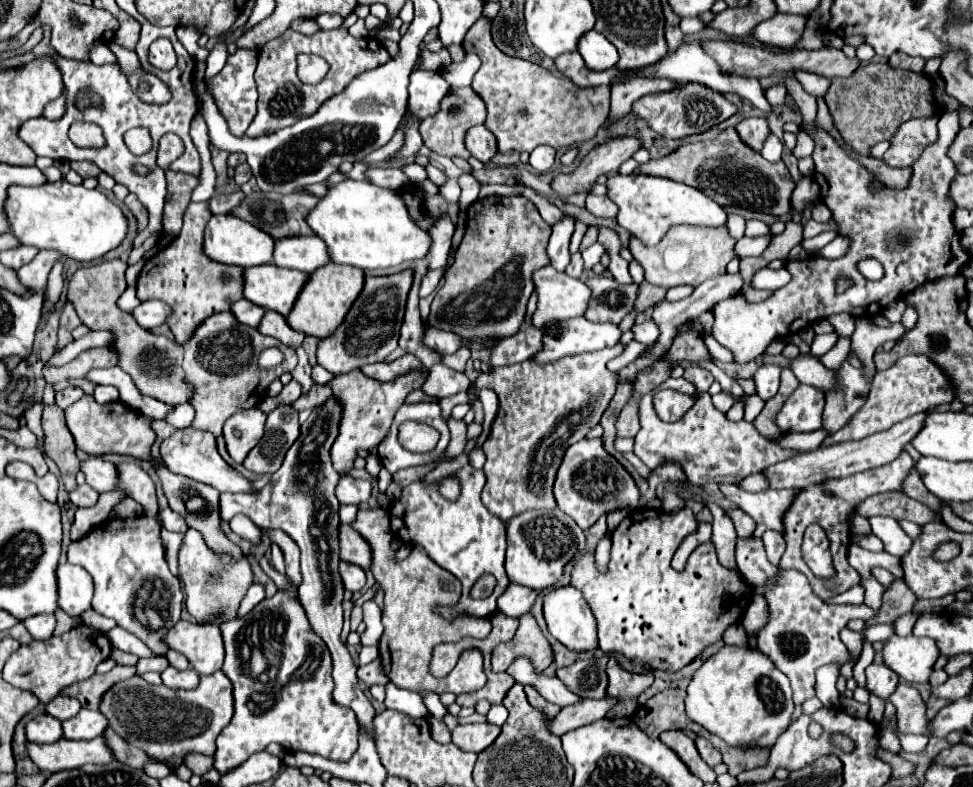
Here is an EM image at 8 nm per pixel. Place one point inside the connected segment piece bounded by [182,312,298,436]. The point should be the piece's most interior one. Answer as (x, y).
(221, 357)

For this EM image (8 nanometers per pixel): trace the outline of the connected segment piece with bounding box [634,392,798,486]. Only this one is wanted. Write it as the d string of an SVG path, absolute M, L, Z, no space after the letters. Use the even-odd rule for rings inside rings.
M654 392L644 394L644 396L640 398L640 402L638 402L638 418L640 418L640 428L642 428L642 430L640 430L640 434L636 434L634 454L636 454L646 466L650 466L650 468L660 466L664 460L676 460L676 462L680 462L682 468L684 468L684 472L686 472L686 476L688 476L688 482L690 482L692 486L704 486L704 484L708 484L710 478L716 480L718 484L720 484L720 482L736 482L736 472L738 472L738 468L768 468L768 466L772 466L772 464L776 464L776 462L780 462L780 460L784 460L784 458L788 458L788 456L792 456L792 454L798 454L798 452L794 452L794 450L784 450L784 448L780 448L774 440L764 438L764 436L762 436L750 422L746 422L746 420L730 422L730 420L724 416L724 412L720 412L720 410L714 408L714 404L712 404L712 400L710 400L710 394L702 394L702 396L698 398L698 402L692 406L692 410L688 410L688 414L686 414L682 420L678 420L678 422L674 422L674 424L666 424L666 422L662 422L662 420L658 418L658 414L656 414L654 408L652 408L652 394L654 394Z

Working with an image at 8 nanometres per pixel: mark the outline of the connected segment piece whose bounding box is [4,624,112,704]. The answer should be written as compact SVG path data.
M78 624L62 636L52 636L40 642L34 640L26 646L20 646L20 650L16 650L4 666L4 680L20 690L36 694L36 698L46 704L50 698L58 696L66 686L88 680L96 672L96 666L110 656L110 650L112 646L104 632L94 630L86 624Z

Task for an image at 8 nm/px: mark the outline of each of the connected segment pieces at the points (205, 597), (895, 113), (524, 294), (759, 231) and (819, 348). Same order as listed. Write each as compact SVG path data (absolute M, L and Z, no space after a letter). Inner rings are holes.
M188 530L184 534L184 540L180 544L178 552L178 576L184 584L186 592L186 610L198 620L232 620L236 618L236 606L240 606L240 598L244 598L248 586L252 584L252 570L250 564L244 558L232 566L232 562L224 562L224 558L216 558L208 546L204 546L204 540L200 538L198 530Z
M886 62L860 66L850 78L832 78L824 100L846 146L862 156L870 156L870 148L880 140L890 140L904 120L928 116L934 112L934 106L938 106L932 96L932 80L926 74L902 72Z
M490 196L476 200L466 212L466 232L456 252L454 264L444 274L444 286L434 296L426 328L450 330L466 338L510 338L518 332L526 316L526 302L532 296L532 274L550 264L546 254L550 238L550 224L546 224L538 208L528 198L500 198Z
M748 220L746 222L746 236L762 236L762 234L770 234L768 224L764 224L760 220Z
M822 334L822 336L816 336L814 342L812 342L812 354L814 354L814 356L822 356L822 354L826 354L836 342L838 342L838 334Z

